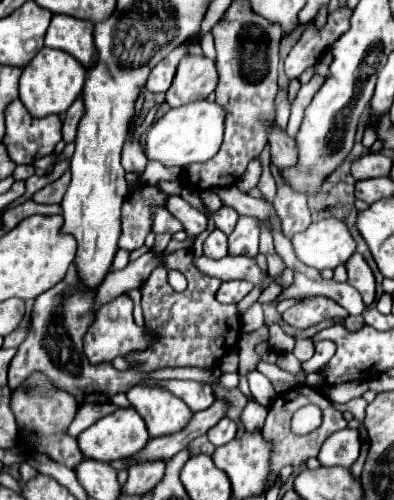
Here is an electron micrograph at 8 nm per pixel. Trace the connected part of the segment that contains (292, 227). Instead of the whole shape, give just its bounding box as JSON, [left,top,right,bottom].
[270,162,310,238]

